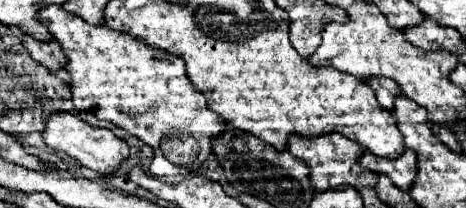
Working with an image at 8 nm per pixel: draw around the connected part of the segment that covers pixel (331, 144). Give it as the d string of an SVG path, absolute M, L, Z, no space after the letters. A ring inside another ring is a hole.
M291 134L287 142L287 150L309 166L309 182L317 192L339 188L339 186L353 186L355 190L361 190L363 186L375 186L377 182L373 178L375 174L367 172L357 164L357 158L365 152L365 148L345 138L343 134L323 134L317 138L301 138L299 134Z

